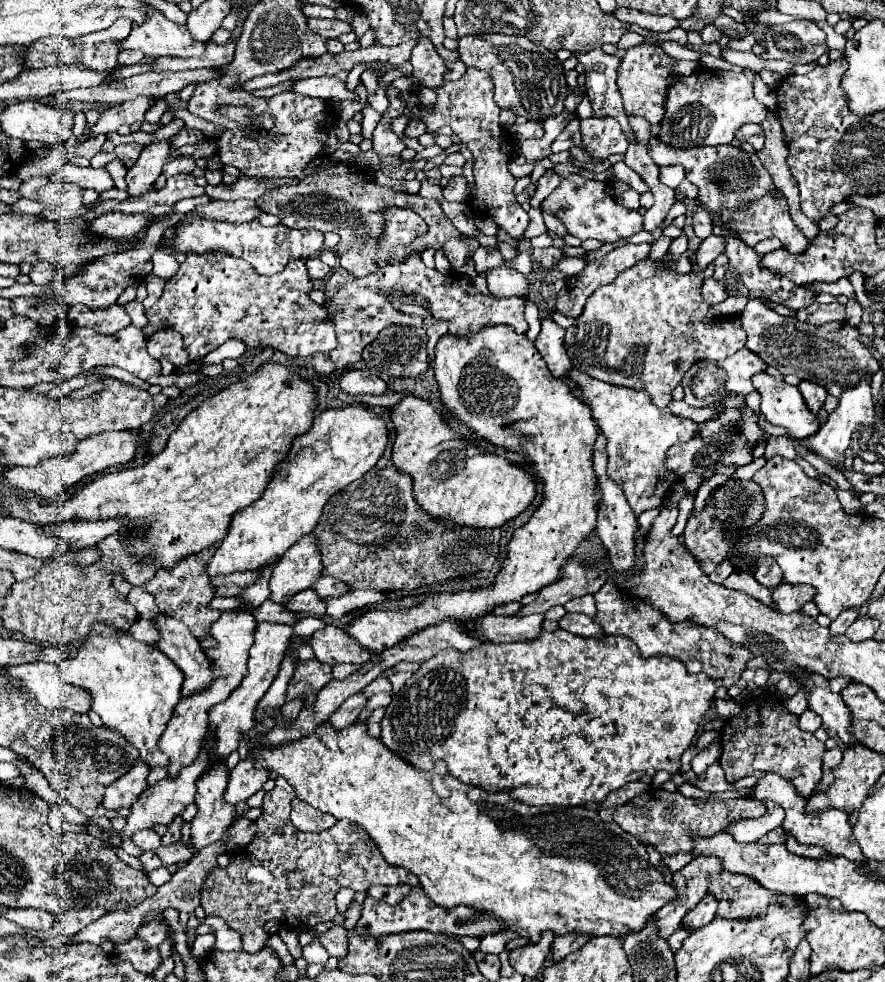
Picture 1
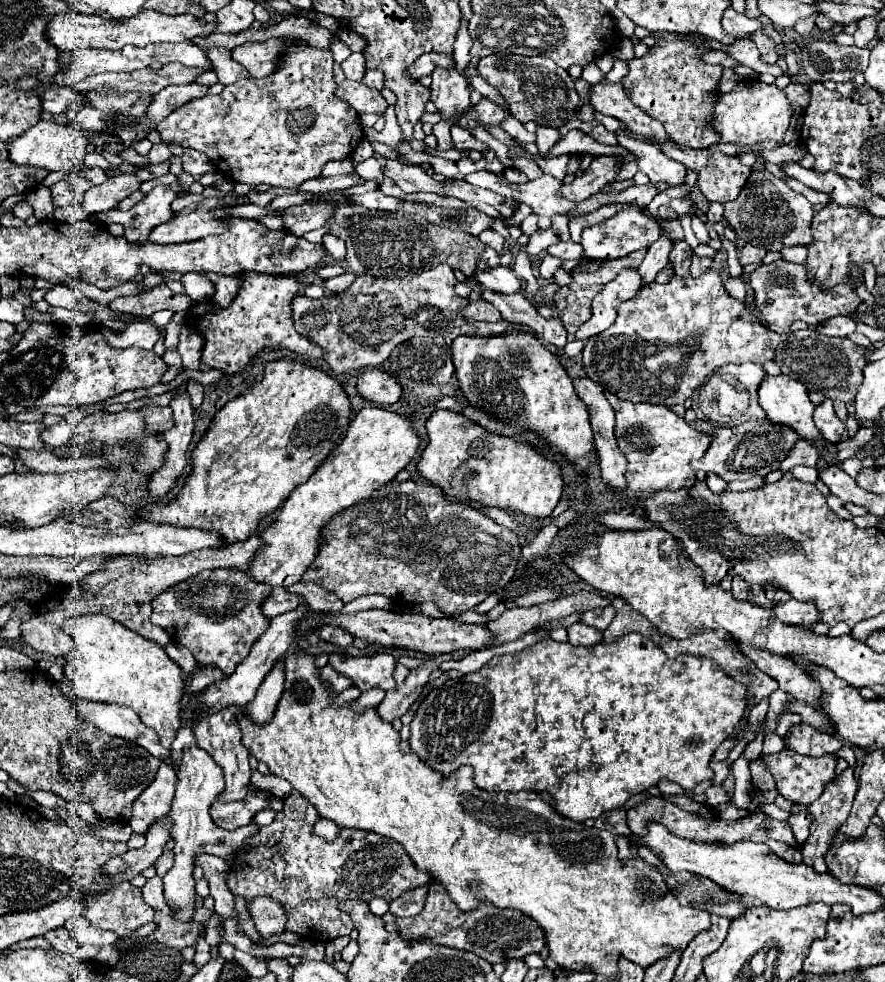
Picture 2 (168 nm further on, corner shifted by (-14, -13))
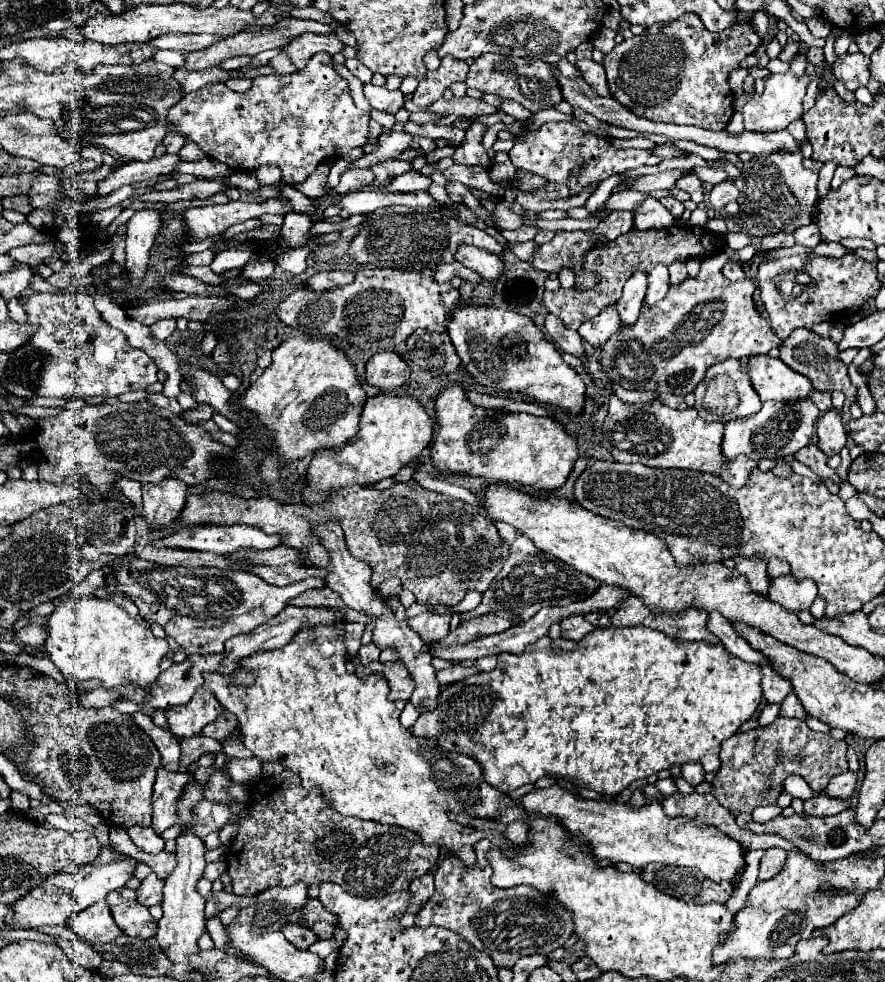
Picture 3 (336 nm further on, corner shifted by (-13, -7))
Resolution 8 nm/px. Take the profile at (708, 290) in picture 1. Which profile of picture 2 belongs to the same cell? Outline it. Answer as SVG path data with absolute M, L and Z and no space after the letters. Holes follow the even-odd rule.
M728 279L726 283L724 283L724 289L726 289L726 293L732 297L732 299L736 299L736 301L744 301L744 297L746 297L746 285L744 285L744 281L742 279Z

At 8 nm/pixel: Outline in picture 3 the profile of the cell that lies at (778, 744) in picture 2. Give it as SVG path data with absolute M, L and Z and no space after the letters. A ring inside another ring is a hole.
M789 775L789 777L785 779L784 791L792 795L793 798L799 798L802 801L806 801L814 796L814 791L806 781L798 775Z

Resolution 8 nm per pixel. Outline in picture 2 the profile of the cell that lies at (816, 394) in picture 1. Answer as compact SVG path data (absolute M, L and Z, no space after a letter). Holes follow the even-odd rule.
M824 399L820 405L816 405L814 423L818 425L820 435L822 435L826 441L838 443L838 441L844 437L846 425L836 417L836 413L834 413L834 409L832 409L832 399Z

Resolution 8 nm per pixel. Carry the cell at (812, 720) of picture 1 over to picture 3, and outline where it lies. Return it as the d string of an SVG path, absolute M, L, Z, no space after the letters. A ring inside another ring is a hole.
M777 717L769 727L759 727L755 731L745 731L737 733L731 739L723 741L721 745L721 769L715 773L713 779L713 797L731 813L753 813L757 805L771 805L777 801L777 797L783 793L783 783L789 775L799 775L803 777L809 787L813 789L823 789L831 777L845 773L847 771L847 743L841 739L835 739L831 733L817 733L807 727L805 721L801 719L787 719L787 717Z

